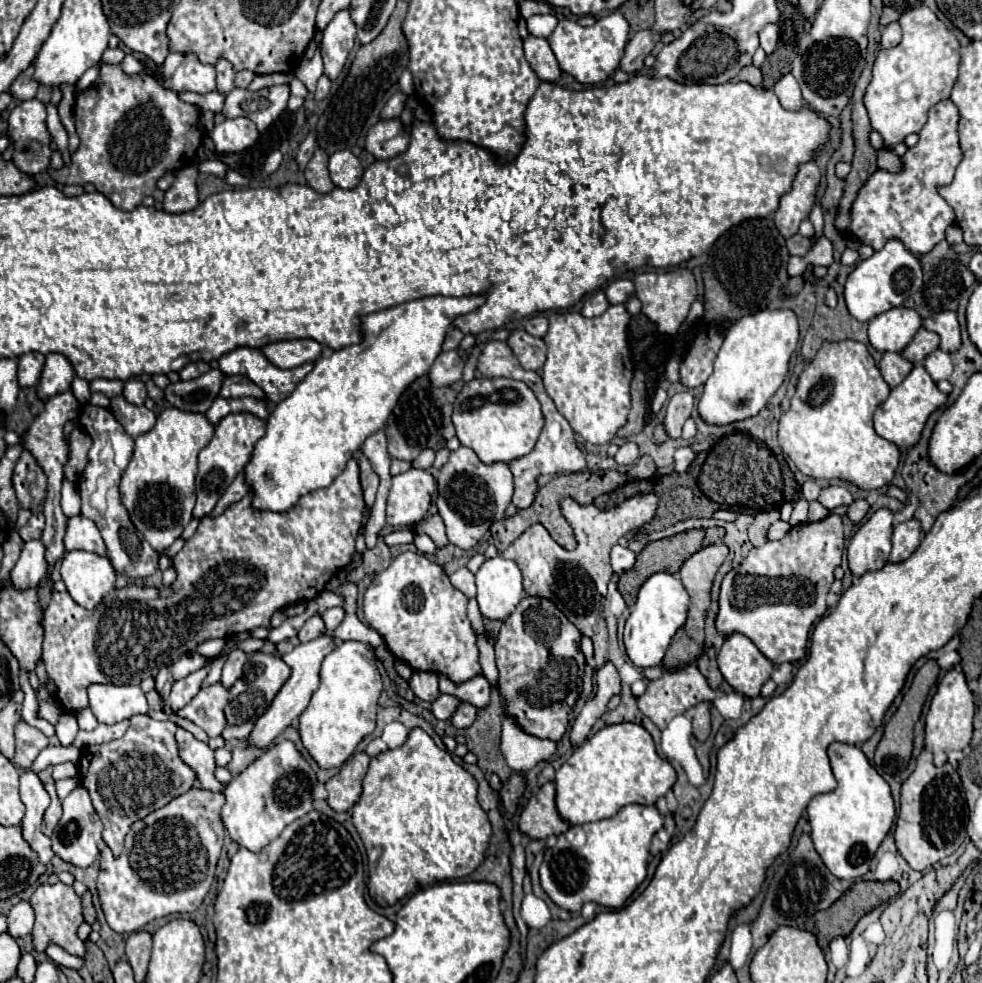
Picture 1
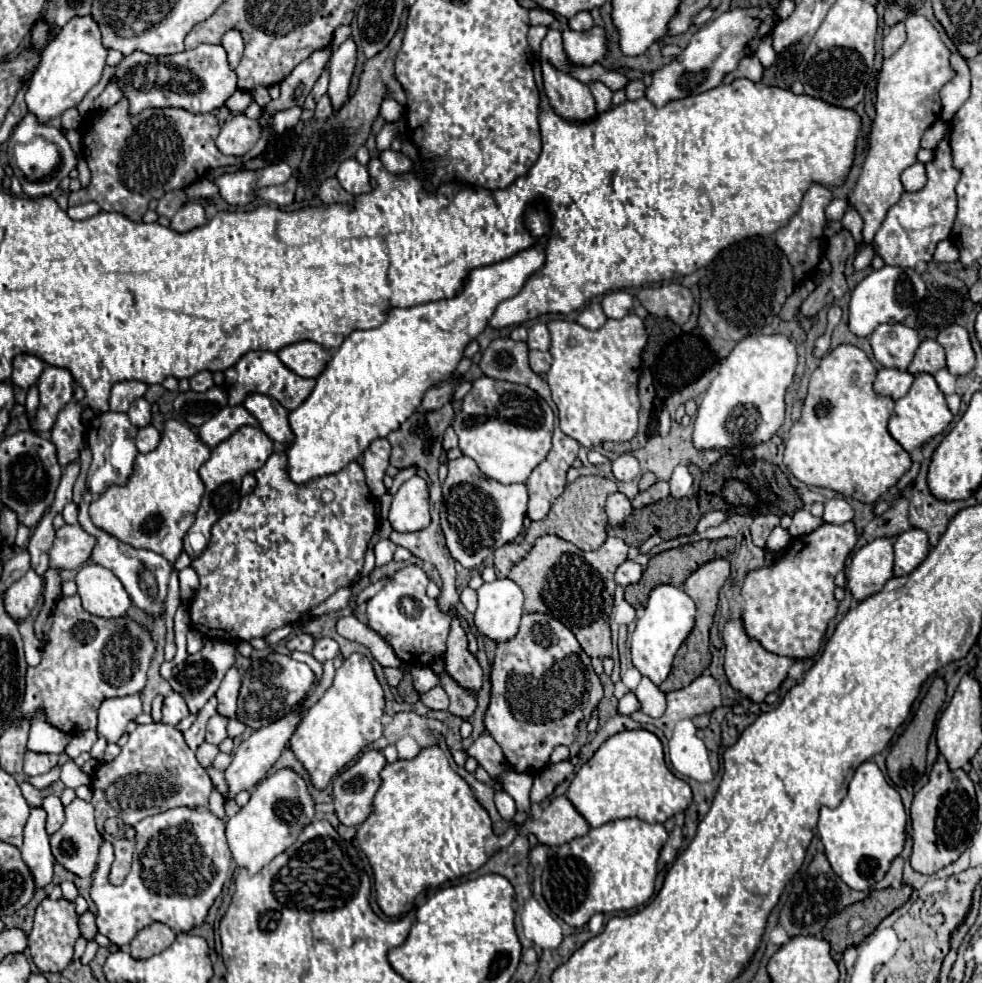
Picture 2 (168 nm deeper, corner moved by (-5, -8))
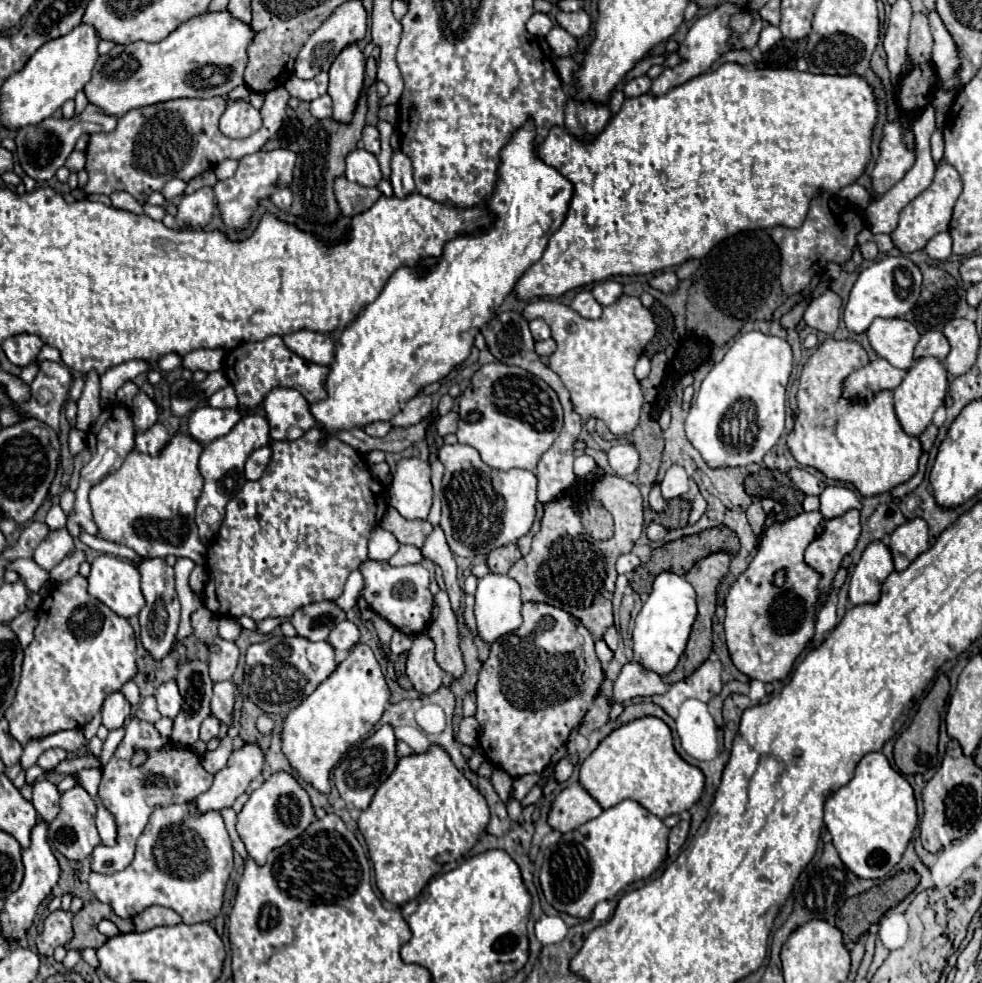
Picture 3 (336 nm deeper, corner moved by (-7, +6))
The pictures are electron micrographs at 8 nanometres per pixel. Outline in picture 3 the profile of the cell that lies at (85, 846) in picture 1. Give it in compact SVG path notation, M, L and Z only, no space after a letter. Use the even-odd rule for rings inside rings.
M81 786L61 794L61 812L49 824L49 840L55 850L59 850L69 860L85 860L87 856L91 856L93 848L101 844L101 838L95 828L95 800Z

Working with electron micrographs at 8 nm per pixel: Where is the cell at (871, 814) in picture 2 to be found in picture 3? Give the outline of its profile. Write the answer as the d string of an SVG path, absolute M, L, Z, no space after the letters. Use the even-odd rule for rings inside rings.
M871 752L855 768L853 780L827 798L825 826L833 836L833 846L837 848L843 864L853 874L857 874L859 878L885 878L893 870L893 866L901 860L917 826L917 802L913 788L897 770L891 768L889 760L881 752Z

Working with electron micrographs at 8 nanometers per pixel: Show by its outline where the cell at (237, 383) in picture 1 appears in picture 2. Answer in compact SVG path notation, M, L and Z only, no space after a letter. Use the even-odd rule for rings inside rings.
M249 394L243 400L243 406L259 420L261 430L265 430L265 434L269 434L273 442L287 444L293 440L293 434L287 422L289 412L277 400L263 394Z

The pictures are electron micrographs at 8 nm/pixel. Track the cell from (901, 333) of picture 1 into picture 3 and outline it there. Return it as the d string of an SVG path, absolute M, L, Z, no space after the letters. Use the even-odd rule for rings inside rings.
M875 318L867 330L871 348L879 358L901 370L913 366L913 348L919 342L919 332L913 324L901 318Z

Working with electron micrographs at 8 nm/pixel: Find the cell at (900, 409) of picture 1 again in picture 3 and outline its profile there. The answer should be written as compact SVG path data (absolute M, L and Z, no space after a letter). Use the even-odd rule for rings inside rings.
M933 356L919 358L915 362L915 366L907 370L907 376L893 390L893 394L895 394L895 414L897 414L903 430L909 436L921 436L921 432L931 424L935 410L939 406L943 406L943 400L947 394L947 384L949 384L949 380L947 380L945 366L939 360L935 360Z

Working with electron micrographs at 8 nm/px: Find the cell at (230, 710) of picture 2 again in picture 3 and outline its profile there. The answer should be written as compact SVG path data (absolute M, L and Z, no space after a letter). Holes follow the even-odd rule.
M217 682L213 686L213 696L211 696L211 716L215 716L221 724L231 726L233 724L233 706L235 706L233 684Z

